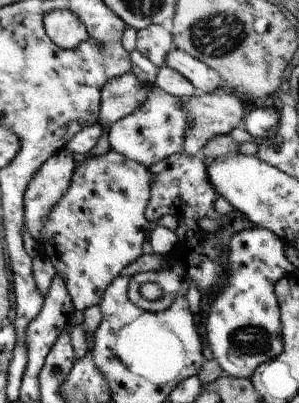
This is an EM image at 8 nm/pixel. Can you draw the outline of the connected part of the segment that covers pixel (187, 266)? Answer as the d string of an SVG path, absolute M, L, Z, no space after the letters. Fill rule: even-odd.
M201 228L191 237L178 239L169 257L167 257L167 268L153 270L152 272L143 272L130 277L129 296L130 300L142 310L148 312L165 311L178 296L185 296L189 285L197 285L200 293L203 291L213 293L214 289L222 282L225 277L225 266L221 265L221 243L219 236L215 233L210 234ZM147 282L158 282L163 286L164 296L151 303L144 297L141 297L139 288Z

